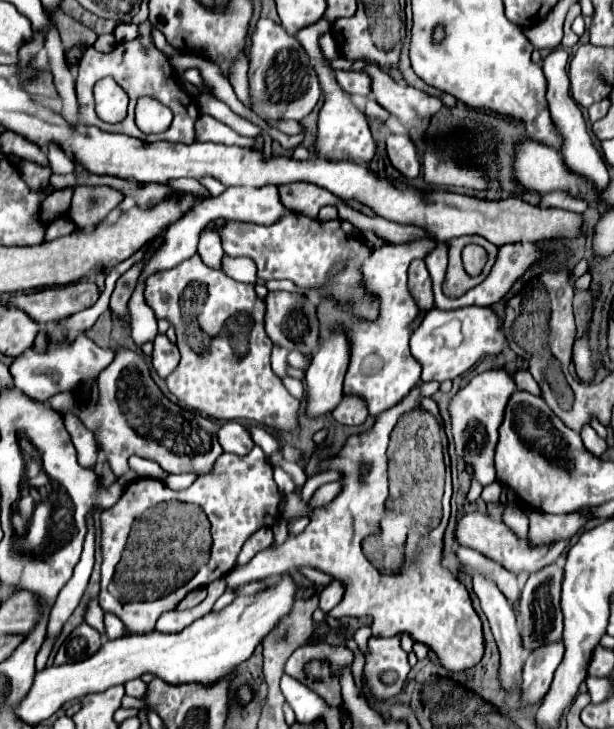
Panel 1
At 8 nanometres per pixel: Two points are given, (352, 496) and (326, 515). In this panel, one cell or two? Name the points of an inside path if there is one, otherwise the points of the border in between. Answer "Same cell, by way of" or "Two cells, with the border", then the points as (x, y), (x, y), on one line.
Same cell, by way of (339, 507)

